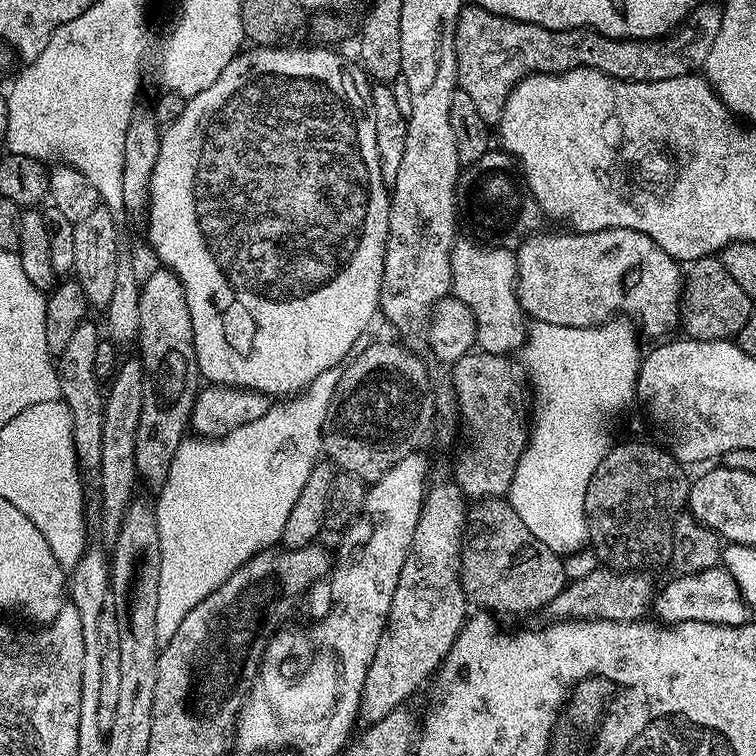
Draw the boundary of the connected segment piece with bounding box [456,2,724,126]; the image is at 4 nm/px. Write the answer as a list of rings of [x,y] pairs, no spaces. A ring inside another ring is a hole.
[[[474,2],[461,7],[456,27],[456,79],[459,91],[470,94],[480,117],[490,126],[499,125],[510,90],[523,76],[534,72],[565,72],[593,68],[619,80],[665,80],[693,75],[703,69],[712,43],[722,26],[723,7],[701,4],[687,20],[659,40],[611,40],[587,28],[546,30],[530,22],[518,22],[480,8]]]

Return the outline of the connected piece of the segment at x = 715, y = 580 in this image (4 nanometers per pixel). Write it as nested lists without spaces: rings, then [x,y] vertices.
[[[723,566],[702,570],[698,574],[676,574],[664,589],[654,596],[655,619],[665,624],[678,622],[710,622],[738,626],[750,620],[750,609],[746,605],[743,594],[736,585],[735,578]]]

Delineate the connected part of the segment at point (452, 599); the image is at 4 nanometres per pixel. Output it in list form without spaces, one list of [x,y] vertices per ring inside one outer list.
[[[452,478],[440,480],[425,491],[414,542],[402,574],[398,574],[398,586],[394,586],[388,621],[378,650],[374,650],[374,662],[366,670],[360,699],[360,716],[365,721],[386,718],[395,708],[409,703],[408,699],[439,669],[469,615],[470,601],[460,585],[460,554],[466,540],[464,523],[470,520],[469,513],[464,513],[464,503],[466,497]]]

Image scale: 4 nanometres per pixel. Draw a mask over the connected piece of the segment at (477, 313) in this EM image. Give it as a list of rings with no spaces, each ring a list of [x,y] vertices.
[[[457,239],[450,254],[451,295],[470,306],[476,319],[476,344],[483,351],[512,354],[525,343],[526,328],[520,325],[522,311],[520,299],[516,297],[516,258],[507,247],[499,247],[487,248],[472,240]]]

